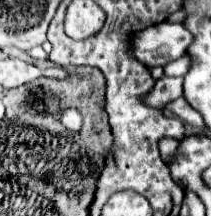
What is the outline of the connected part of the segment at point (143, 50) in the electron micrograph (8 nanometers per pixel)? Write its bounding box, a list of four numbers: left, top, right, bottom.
[129,23,191,67]

